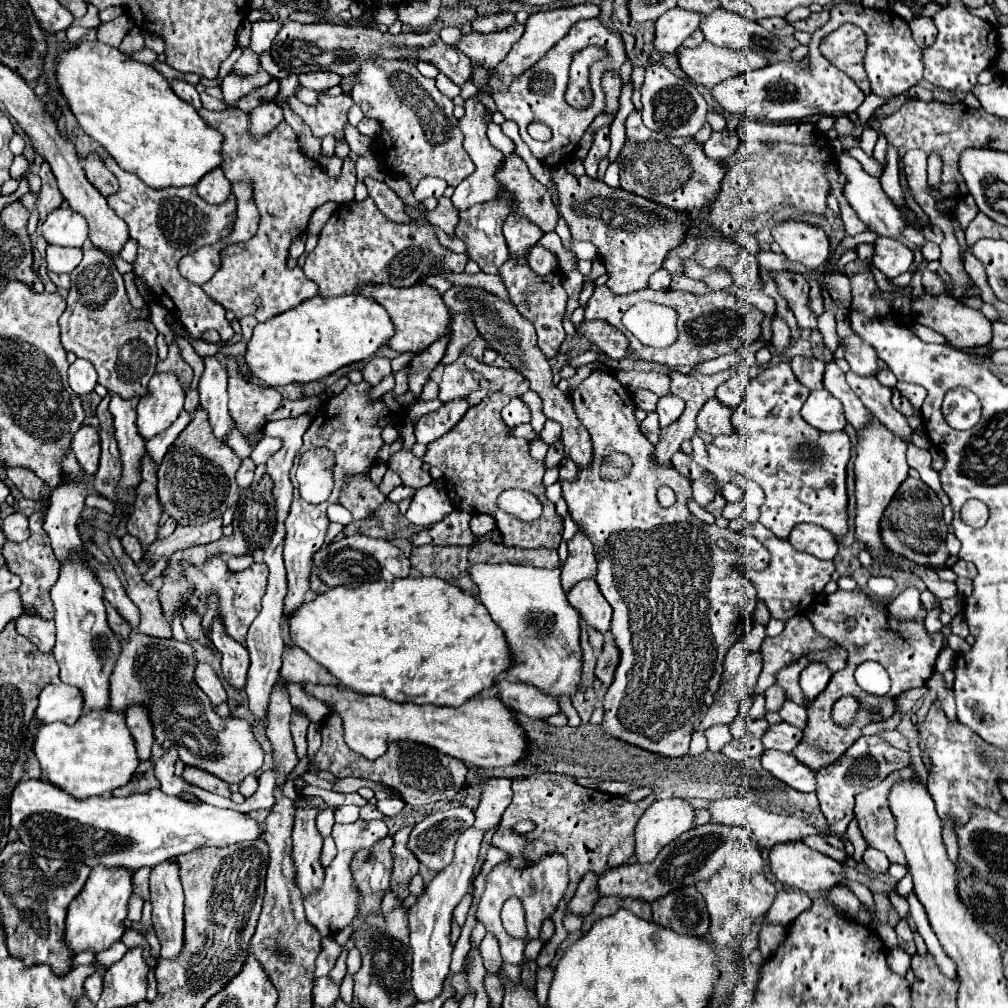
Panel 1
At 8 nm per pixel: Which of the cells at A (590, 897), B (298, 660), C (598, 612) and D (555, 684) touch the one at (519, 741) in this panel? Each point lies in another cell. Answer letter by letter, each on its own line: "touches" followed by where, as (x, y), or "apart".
A: apart
B: touches (318, 683)
C: apart
D: apart

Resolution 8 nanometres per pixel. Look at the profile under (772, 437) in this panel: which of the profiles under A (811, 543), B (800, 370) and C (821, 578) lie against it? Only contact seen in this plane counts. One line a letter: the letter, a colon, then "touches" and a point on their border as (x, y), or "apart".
A: touches (812, 523)
B: touches (797, 377)
C: touches (771, 531)

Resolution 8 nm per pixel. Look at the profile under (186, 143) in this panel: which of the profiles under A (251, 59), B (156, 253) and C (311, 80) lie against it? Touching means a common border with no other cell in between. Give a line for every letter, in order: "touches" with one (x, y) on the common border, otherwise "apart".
A: apart
B: touches (168, 186)
C: apart

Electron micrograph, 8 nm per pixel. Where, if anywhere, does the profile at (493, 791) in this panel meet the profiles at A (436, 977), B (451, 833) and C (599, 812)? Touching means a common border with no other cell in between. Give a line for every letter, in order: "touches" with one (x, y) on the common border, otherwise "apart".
A: touches (479, 830)
B: touches (474, 818)
C: touches (510, 802)

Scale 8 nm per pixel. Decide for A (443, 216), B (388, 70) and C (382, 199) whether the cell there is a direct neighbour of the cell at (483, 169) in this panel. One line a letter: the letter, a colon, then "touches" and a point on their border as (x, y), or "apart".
A: touches (454, 205)
B: touches (466, 153)
C: apart

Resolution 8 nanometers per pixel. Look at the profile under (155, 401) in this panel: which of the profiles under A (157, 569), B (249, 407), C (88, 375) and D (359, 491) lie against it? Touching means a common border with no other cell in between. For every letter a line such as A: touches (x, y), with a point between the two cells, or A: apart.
A: apart
B: apart
C: apart
D: apart

